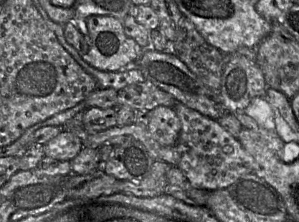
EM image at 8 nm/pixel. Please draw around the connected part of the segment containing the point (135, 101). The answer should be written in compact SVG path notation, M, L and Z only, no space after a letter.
M150 81L130 84L118 91L118 106L129 106L134 110L148 110L157 106L174 107L176 104L174 97L154 85Z

